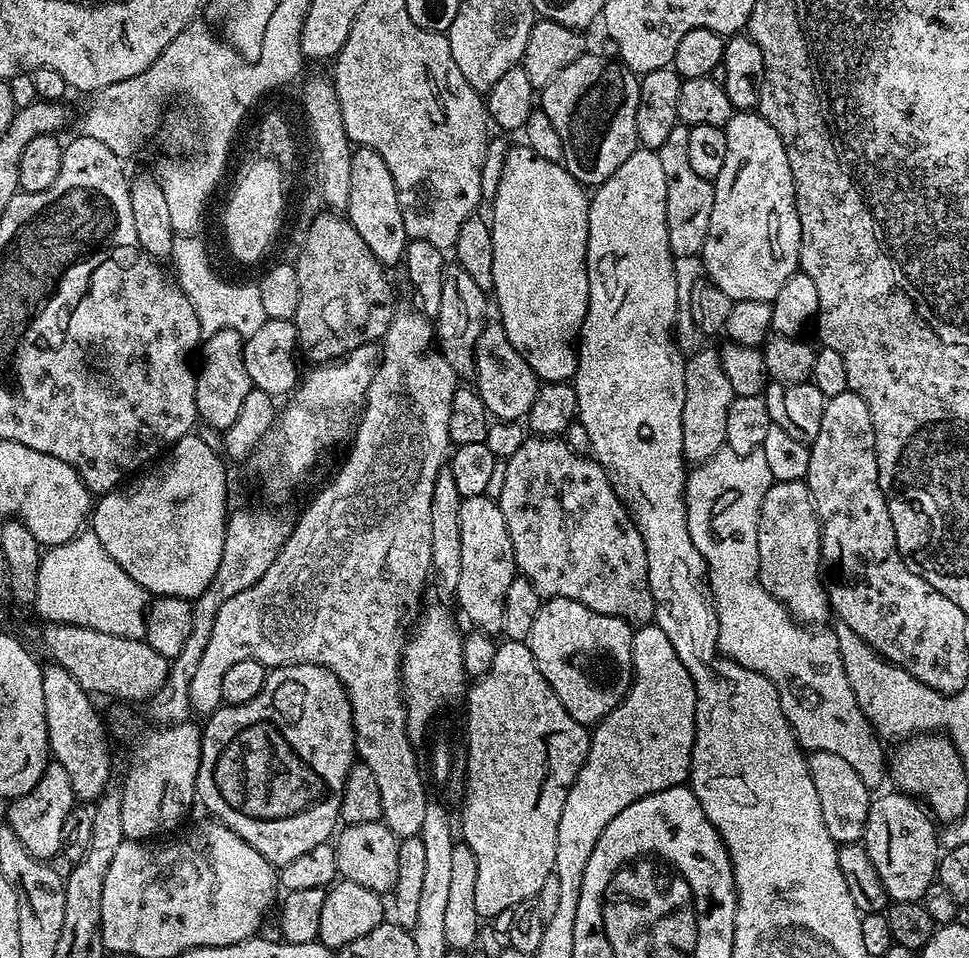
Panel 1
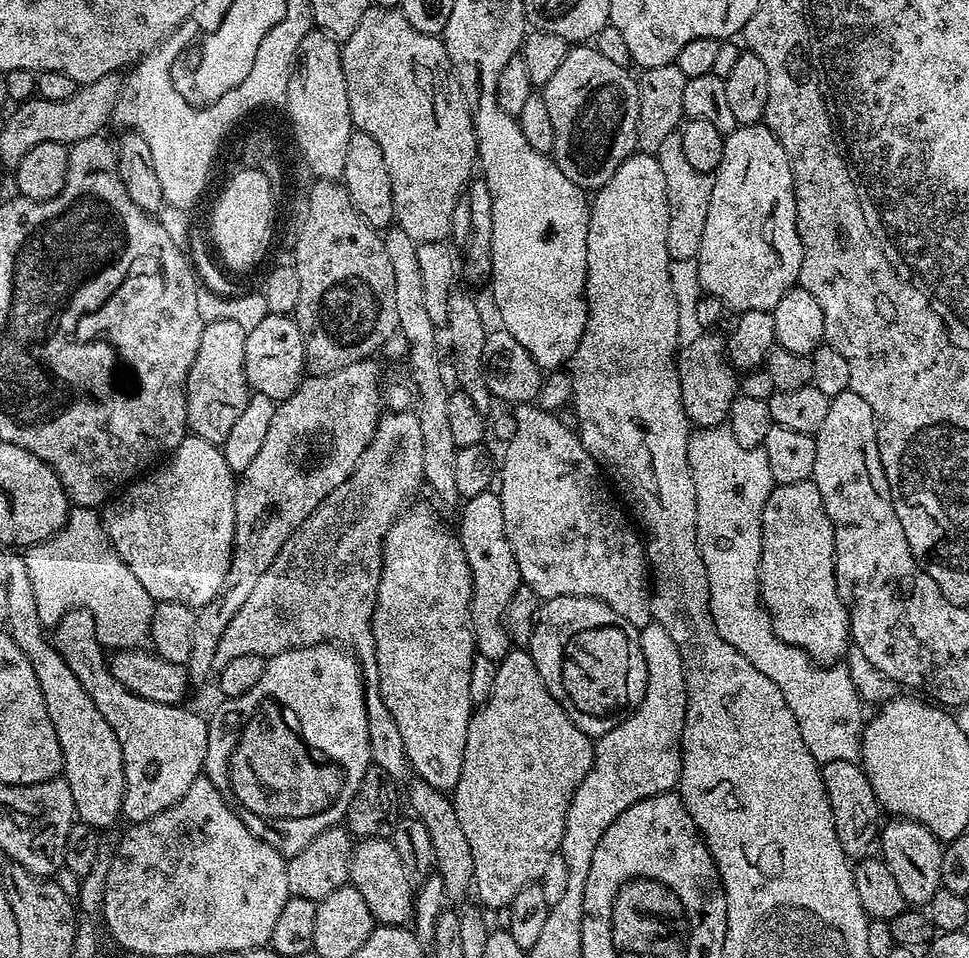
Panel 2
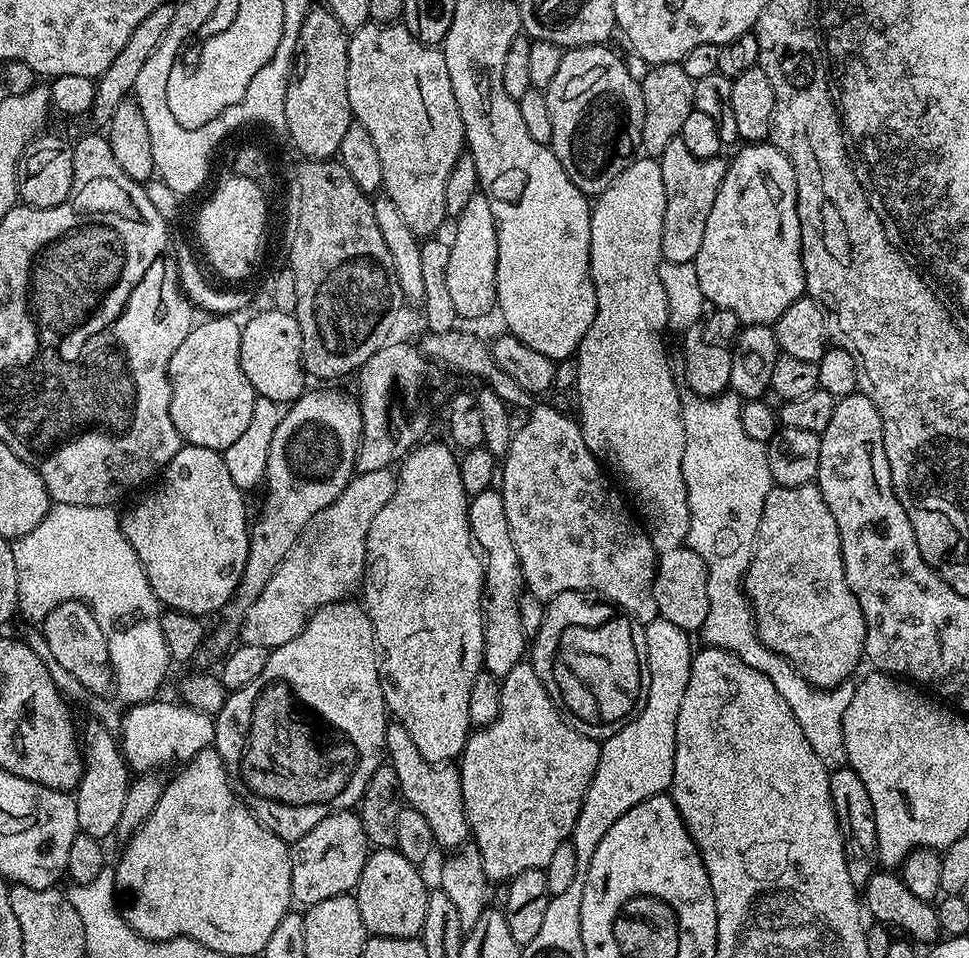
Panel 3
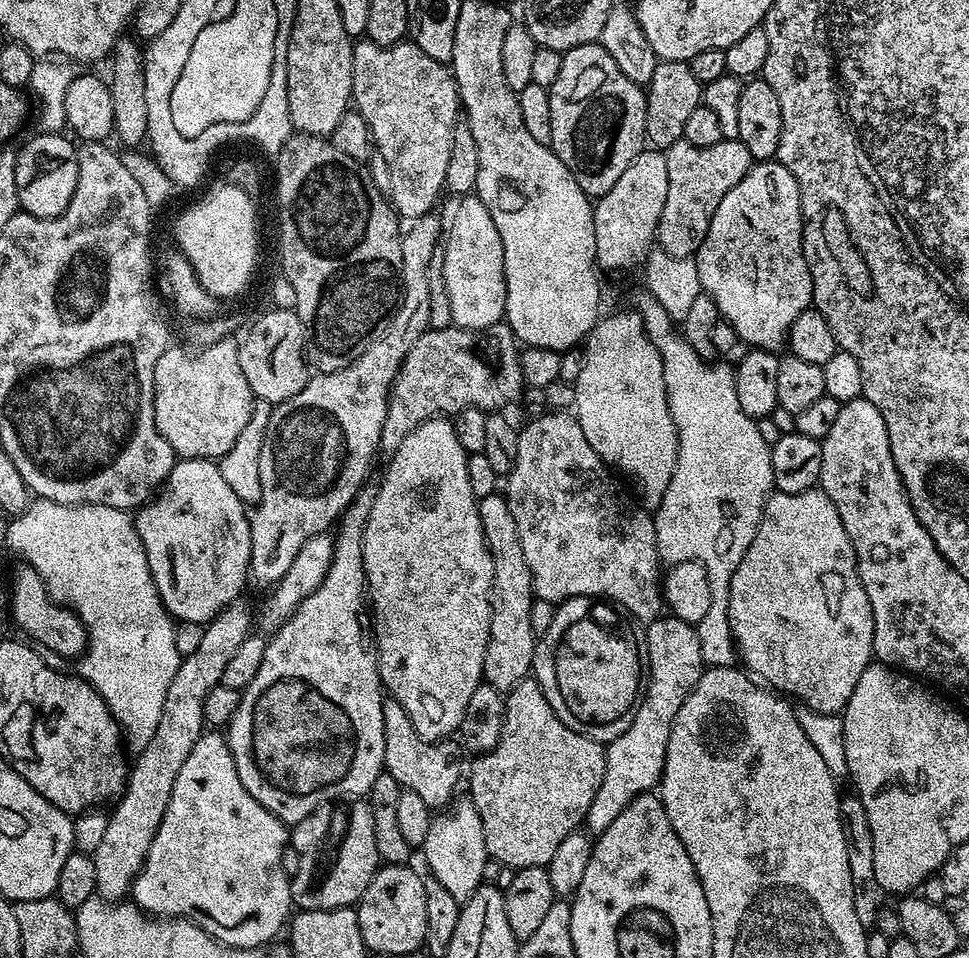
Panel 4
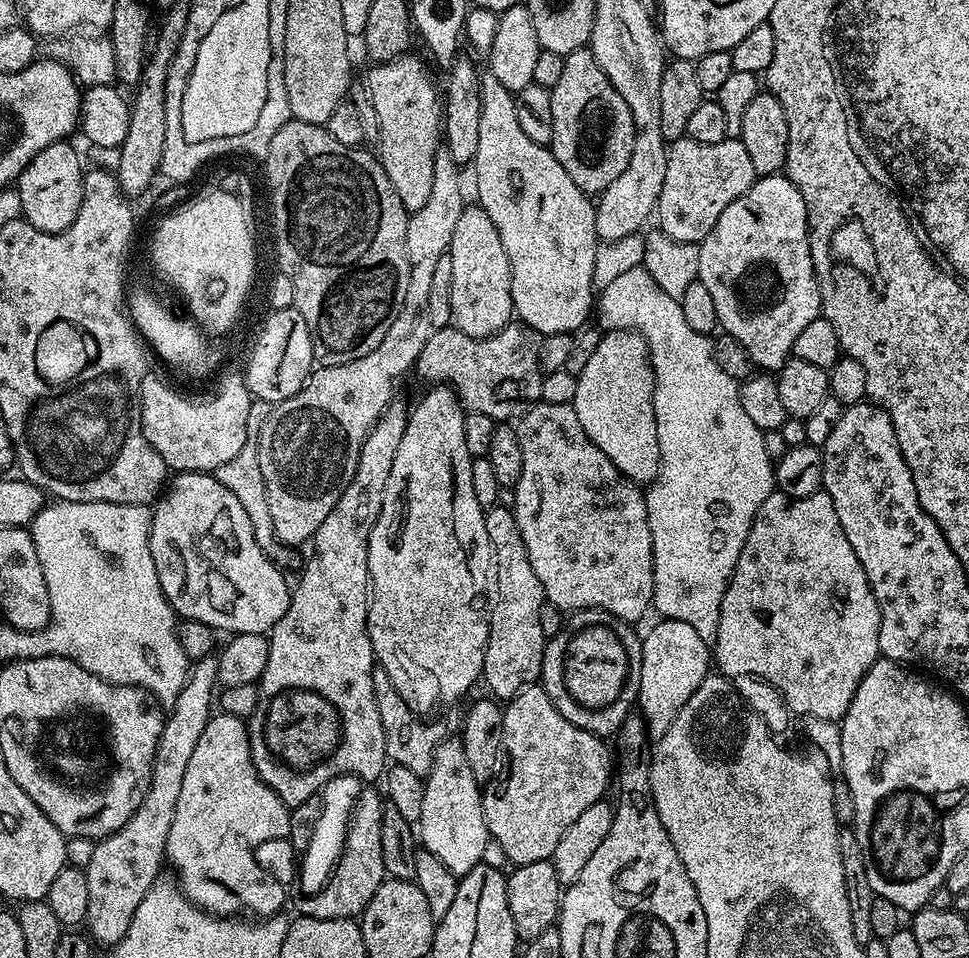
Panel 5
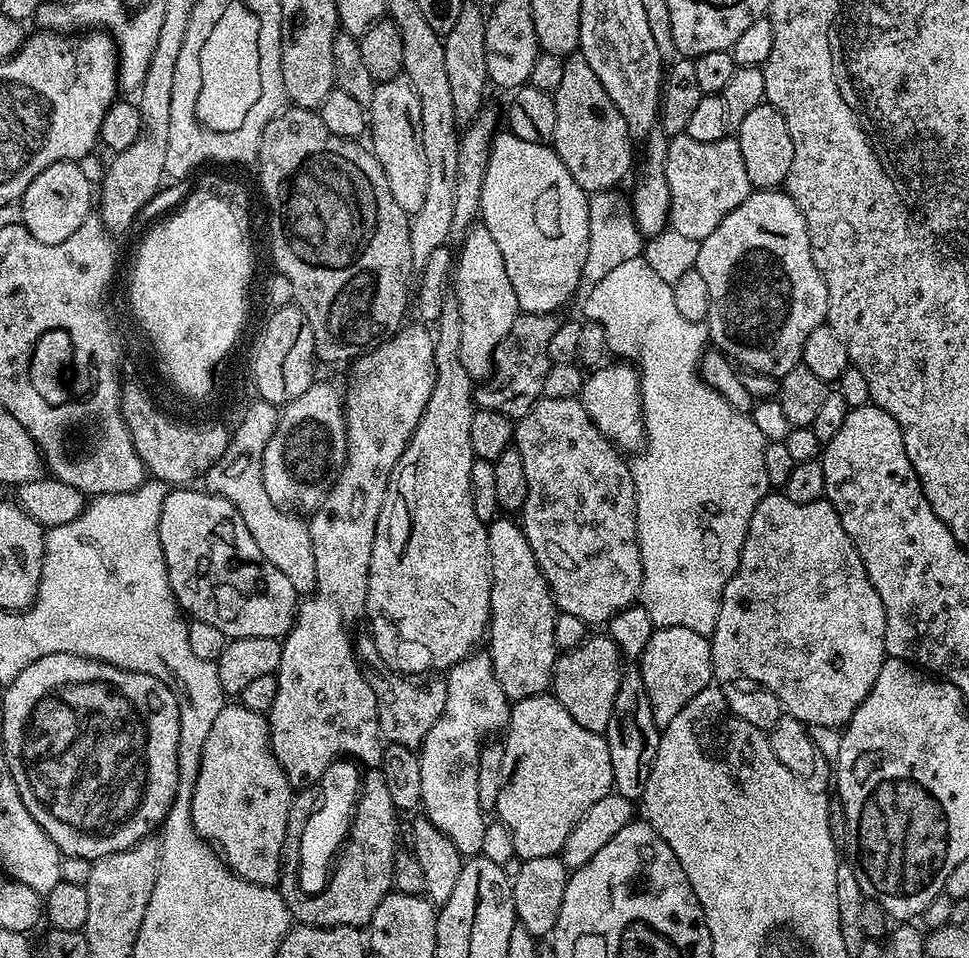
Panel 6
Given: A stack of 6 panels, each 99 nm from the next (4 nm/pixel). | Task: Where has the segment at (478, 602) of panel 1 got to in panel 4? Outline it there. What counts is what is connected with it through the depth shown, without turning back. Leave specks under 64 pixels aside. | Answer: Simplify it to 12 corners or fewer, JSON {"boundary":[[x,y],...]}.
{"boundary":[[503,495],[479,497],[494,562],[483,683],[529,679],[530,566]]}

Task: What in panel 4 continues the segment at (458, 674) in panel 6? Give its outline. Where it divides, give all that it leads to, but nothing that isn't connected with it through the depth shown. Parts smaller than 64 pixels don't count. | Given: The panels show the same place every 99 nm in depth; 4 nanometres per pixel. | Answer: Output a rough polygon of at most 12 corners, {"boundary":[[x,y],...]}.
{"boundary":[[470,798],[433,815],[422,845],[455,900],[485,883],[490,859]]}

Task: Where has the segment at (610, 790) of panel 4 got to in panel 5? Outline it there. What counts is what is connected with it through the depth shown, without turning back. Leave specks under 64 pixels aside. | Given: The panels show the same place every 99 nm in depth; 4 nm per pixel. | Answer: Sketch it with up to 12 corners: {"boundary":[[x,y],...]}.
{"boundary":[[690,622],[640,642],[638,711],[665,732],[714,664]]}

